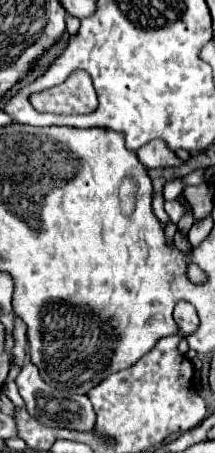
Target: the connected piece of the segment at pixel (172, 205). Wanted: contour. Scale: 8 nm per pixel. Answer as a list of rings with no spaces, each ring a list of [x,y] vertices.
[[[173,200],[173,202],[165,202],[165,212],[169,214],[171,220],[179,220],[185,210],[189,210],[189,204],[181,204],[179,200]]]

